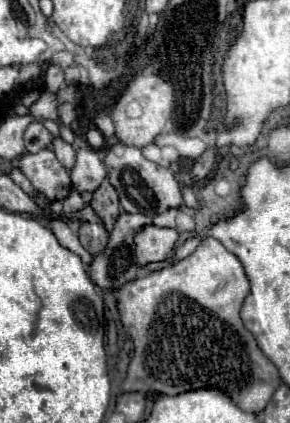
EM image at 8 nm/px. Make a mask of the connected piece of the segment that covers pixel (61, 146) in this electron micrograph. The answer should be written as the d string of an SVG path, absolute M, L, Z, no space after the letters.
M58 137L58 139L54 139L54 153L56 153L58 161L66 167L66 171L72 171L74 163L76 163L76 151L72 149L72 145L68 145L66 141L62 141Z

